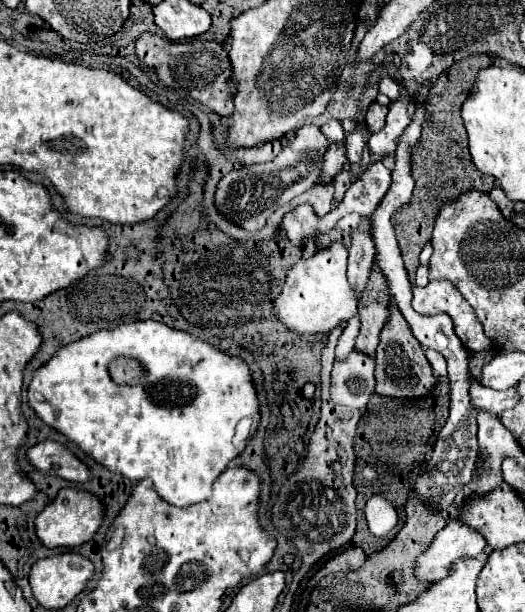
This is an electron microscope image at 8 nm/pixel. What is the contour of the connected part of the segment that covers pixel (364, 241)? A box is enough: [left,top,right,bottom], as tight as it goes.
[347,217,375,301]

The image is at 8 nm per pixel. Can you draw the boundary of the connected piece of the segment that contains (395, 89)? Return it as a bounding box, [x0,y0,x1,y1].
[379,77,401,101]

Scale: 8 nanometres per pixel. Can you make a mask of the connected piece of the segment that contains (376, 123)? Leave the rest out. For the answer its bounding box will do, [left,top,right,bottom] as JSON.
[365,103,387,133]

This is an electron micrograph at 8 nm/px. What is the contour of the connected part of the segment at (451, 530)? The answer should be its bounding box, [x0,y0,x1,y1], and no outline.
[415,521,487,585]

